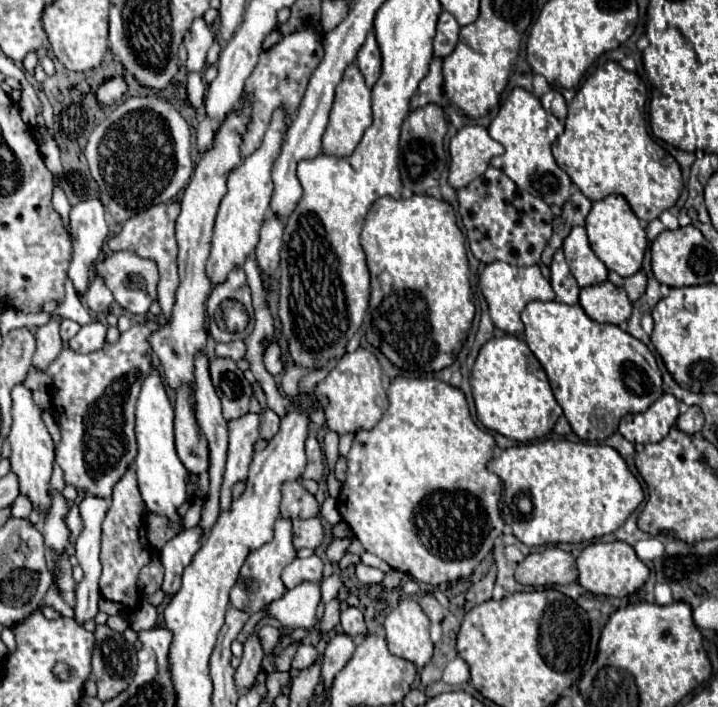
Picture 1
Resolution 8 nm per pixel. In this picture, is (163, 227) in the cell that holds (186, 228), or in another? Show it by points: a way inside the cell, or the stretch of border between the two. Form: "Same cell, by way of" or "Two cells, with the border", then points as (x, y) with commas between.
Two cells, with the border (173, 307), (176, 303), (176, 292), (178, 286), (180, 285), (180, 277), (178, 272), (178, 243), (176, 240), (176, 222), (180, 212)

